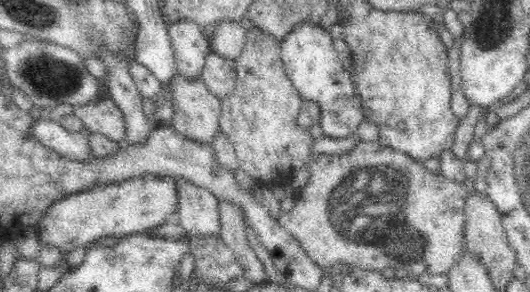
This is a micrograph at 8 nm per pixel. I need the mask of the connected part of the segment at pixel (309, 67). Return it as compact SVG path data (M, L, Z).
M299 24L282 40L281 60L283 61L286 75L288 75L288 78L292 81L292 85L300 93L300 97L304 101L316 101L320 105L320 123L323 135L333 138L355 135L358 124L364 121L361 102L359 102L357 92L355 92L351 72L346 71L342 63L338 61L333 39L330 37L329 31L320 27L319 24Z

